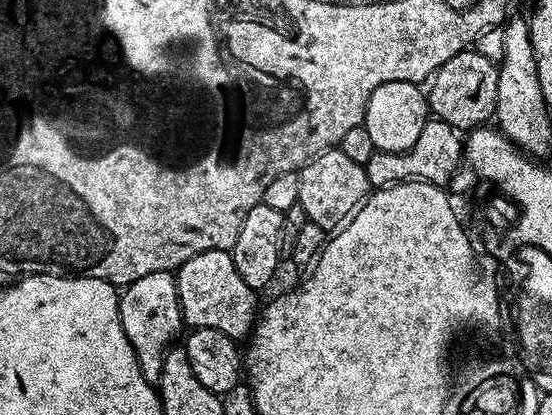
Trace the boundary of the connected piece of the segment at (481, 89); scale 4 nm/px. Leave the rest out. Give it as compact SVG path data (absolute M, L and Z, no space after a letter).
M466 50L447 58L443 66L433 73L427 84L427 108L436 119L447 122L458 130L472 130L488 125L497 114L499 98L498 65L483 58L475 50Z

